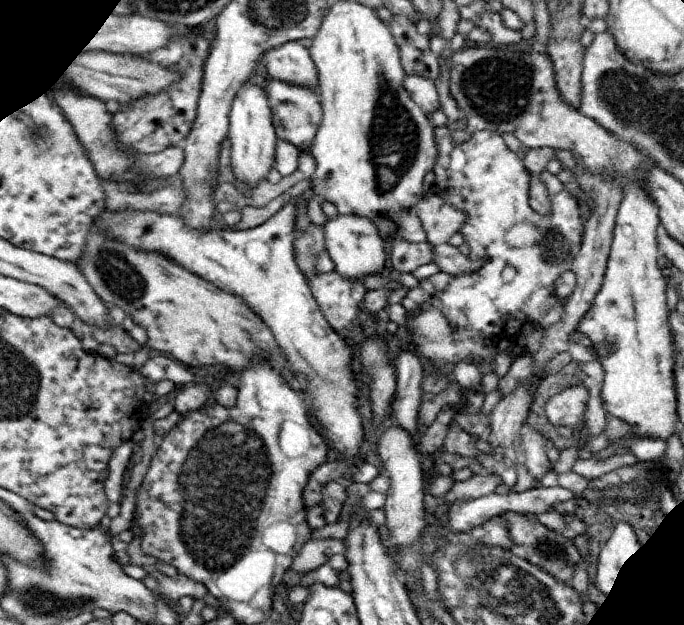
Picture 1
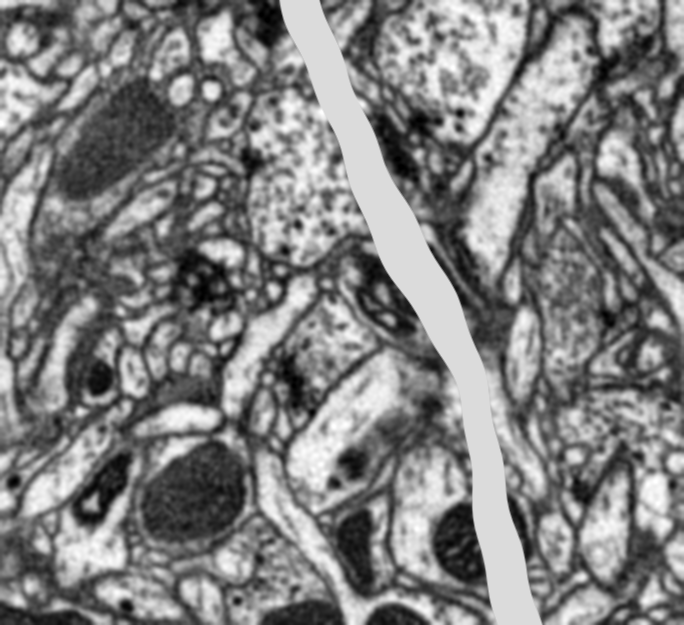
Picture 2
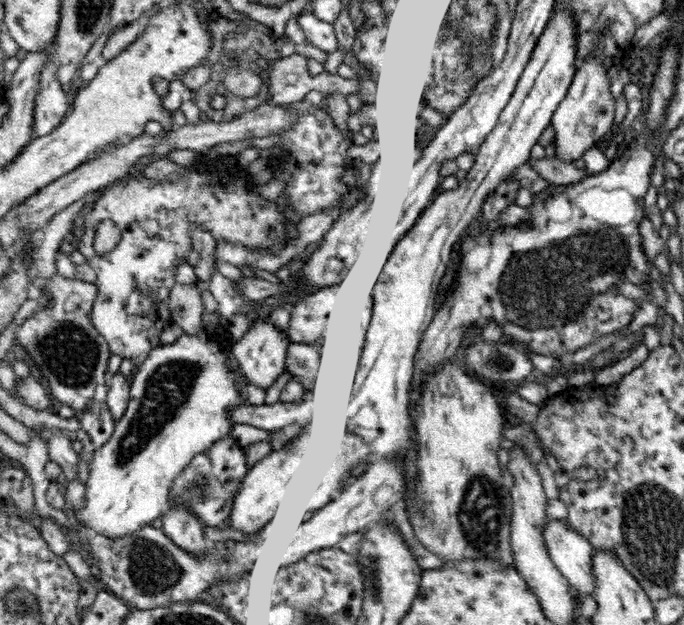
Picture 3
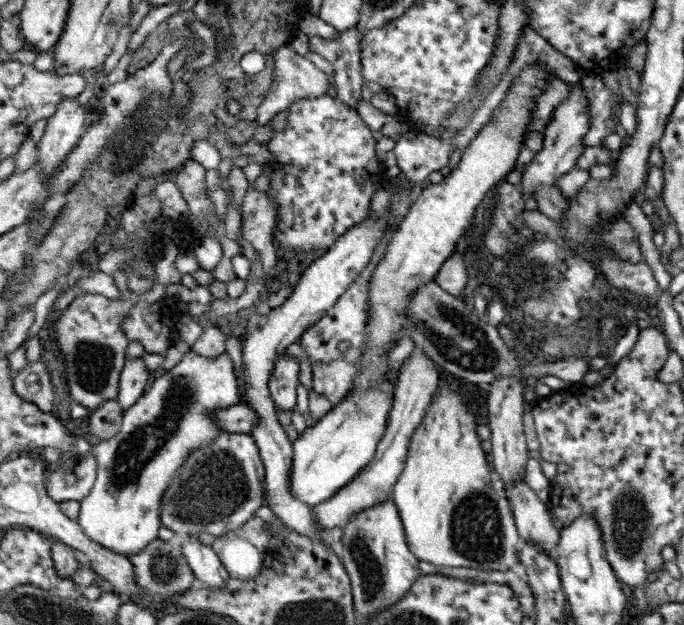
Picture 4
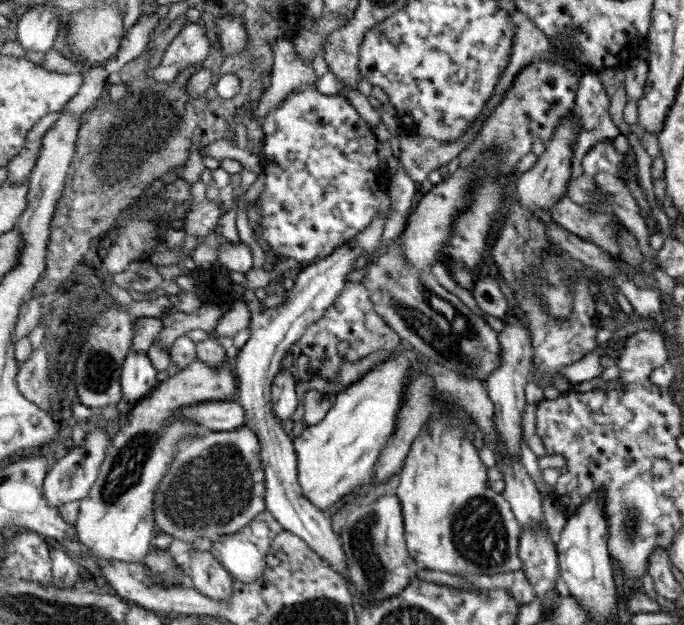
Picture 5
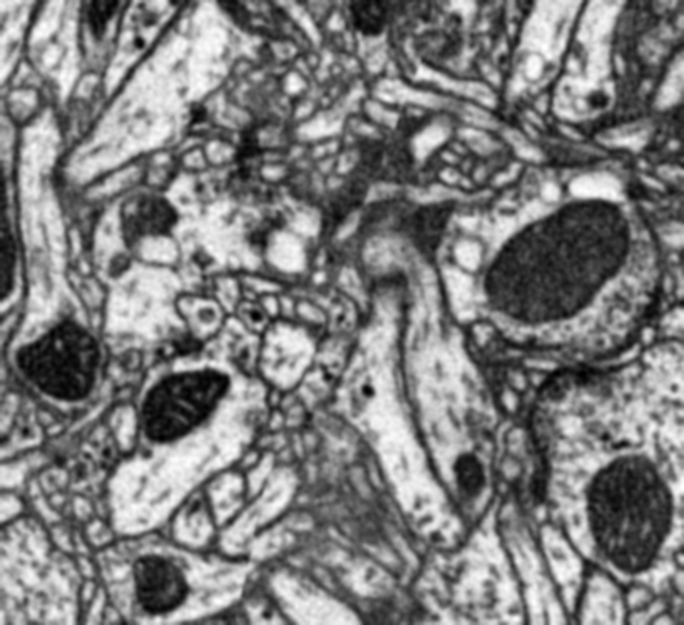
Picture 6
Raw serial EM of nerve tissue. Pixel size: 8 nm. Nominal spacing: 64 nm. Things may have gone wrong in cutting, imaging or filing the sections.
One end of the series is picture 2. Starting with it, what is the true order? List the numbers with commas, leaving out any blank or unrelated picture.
2, 5, 4, 3, 1, 6

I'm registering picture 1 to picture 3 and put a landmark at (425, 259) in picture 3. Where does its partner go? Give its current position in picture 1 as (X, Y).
(330, 406)

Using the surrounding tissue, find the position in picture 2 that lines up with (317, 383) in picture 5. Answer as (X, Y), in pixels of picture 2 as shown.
(299, 389)

